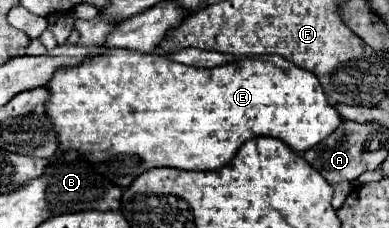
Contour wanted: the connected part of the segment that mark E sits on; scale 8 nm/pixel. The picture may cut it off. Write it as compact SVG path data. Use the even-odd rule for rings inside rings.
M110 49L106 55L90 57L80 67L58 71L48 87L52 87L48 119L56 129L60 151L78 151L106 181L124 189L132 185L140 173L154 167L186 171L222 169L250 137L274 137L296 153L304 153L342 123L342 117L328 103L316 75L278 55L246 57L230 65L198 69L154 53L144 55L130 49Z

